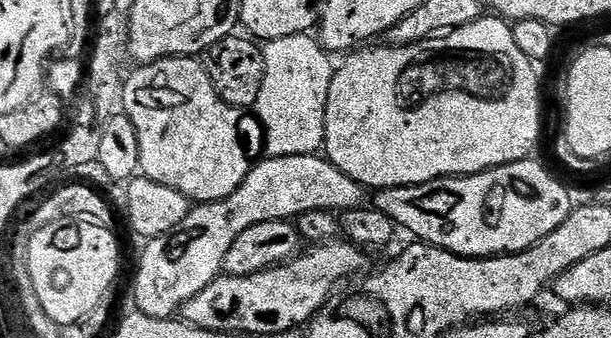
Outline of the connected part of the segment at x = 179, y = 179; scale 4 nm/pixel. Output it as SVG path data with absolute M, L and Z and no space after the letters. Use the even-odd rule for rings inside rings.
M194 55L168 56L139 64L138 70L131 77L129 74L125 78L120 105L126 116L130 117L138 128L141 172L205 203L219 201L232 191L236 191L236 187L240 187L240 183L244 183L248 175L252 157L246 154L246 149L238 138L238 113L233 109L235 106L215 85L209 68L203 62L201 65L198 60L199 58Z

